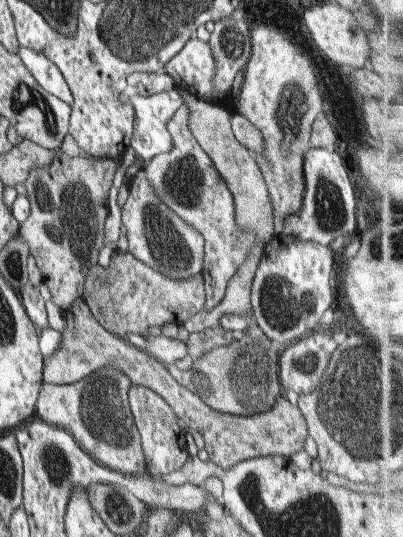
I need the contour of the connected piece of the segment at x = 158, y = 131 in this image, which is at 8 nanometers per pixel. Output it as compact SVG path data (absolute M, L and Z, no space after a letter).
M178 90L149 95L133 103L137 115L130 146L136 155L148 161L173 149L173 136L167 124L182 105L184 99Z

